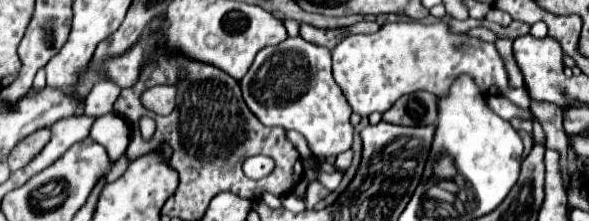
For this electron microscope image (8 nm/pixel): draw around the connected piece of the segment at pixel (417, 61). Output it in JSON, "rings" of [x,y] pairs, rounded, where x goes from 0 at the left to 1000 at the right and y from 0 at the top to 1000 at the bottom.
{"rings":[[[754,90],[737,109],[666,100],[652,109],[638,154],[587,163],[564,226],[564,317],[570,380],[611,525],[628,525],[632,507],[652,516],[679,434],[706,407],[727,407],[744,443],[757,434],[764,380],[784,335],[795,335],[822,434],[859,434],[886,498],[900,480],[900,434],[893,434],[890,398],[866,398],[859,290],[852,290],[842,208],[791,145],[767,145]]]}

